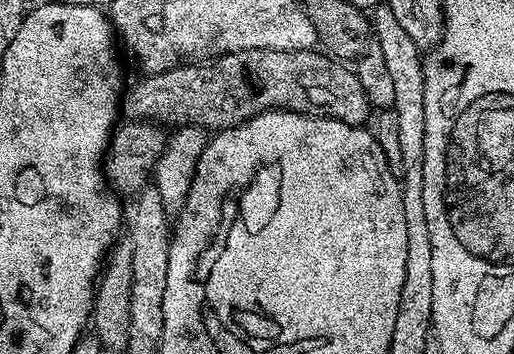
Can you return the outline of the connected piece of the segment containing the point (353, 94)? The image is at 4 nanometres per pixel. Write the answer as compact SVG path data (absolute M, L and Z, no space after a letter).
M246 49L245 51L235 51L229 55L219 55L218 58L207 63L197 63L187 67L175 67L169 71L163 71L157 75L145 74L141 83L136 83L132 87L132 92L127 92L126 98L123 100L122 107L126 112L127 118L132 121L155 121L161 125L180 125L187 121L189 124L197 127L203 127L209 133L217 131L225 131L231 127L236 127L240 123L244 123L248 119L253 119L255 115L261 115L264 111L274 111L283 109L286 111L303 111L305 113L315 112L317 115L327 115L330 119L337 119L346 125L354 125L355 127L365 126L373 118L374 108L370 100L367 99L366 91L362 87L362 82L356 75L355 70L351 66L345 65L343 62L337 61L331 55L320 49L310 51L279 51L278 49Z

